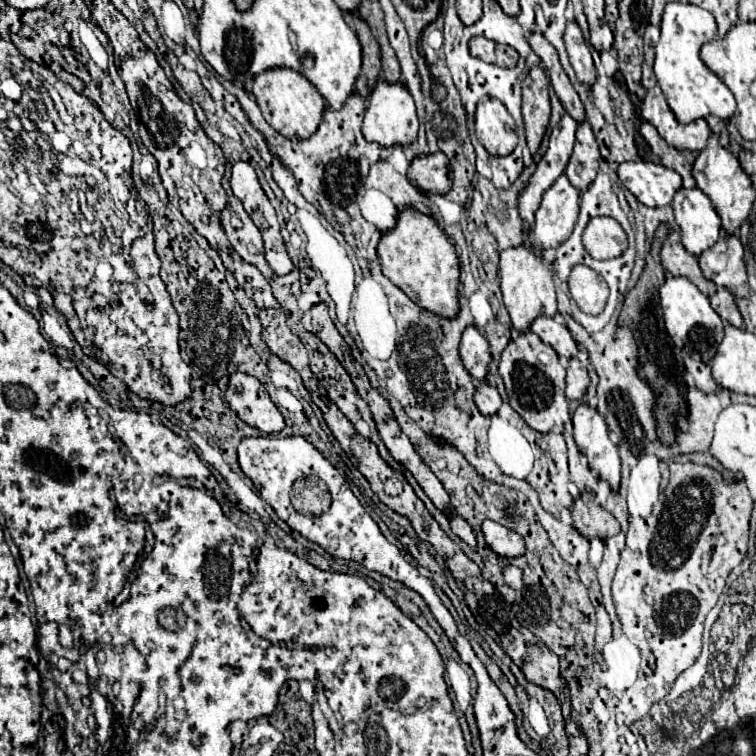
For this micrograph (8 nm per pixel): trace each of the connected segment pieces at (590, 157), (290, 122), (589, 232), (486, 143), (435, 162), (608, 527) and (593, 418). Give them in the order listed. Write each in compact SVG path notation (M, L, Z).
M584 122L578 126L576 146L574 146L574 152L566 168L566 176L574 188L584 192L594 182L598 174L598 160L600 160L600 152L598 152L594 132L590 124Z
M270 68L264 70L262 74L256 74L256 78L252 80L252 94L266 122L286 138L292 140L310 138L322 120L322 112L324 112L322 94L308 78L304 78L304 74L292 68Z
M608 216L592 218L584 230L584 248L596 260L610 260L628 248L628 238L622 226Z
M480 102L476 108L476 136L490 156L508 156L516 148L514 122L502 102Z
M444 152L416 156L408 168L408 180L424 192L446 194L452 186L448 176L448 158Z
M584 492L570 510L572 510L572 518L574 518L574 528L588 540L592 540L592 538L606 540L620 532L620 524L616 522L616 518L610 512L606 512L594 500L594 496L590 492Z
M578 406L574 412L574 440L580 452L588 458L592 470L610 484L614 492L620 488L620 458L618 448L608 438L604 416L590 406Z

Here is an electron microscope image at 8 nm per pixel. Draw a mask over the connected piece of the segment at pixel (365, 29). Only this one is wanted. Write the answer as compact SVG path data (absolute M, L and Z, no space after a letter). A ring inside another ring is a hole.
M346 12L344 18L346 18L346 24L356 32L362 44L362 72L356 80L356 92L362 96L370 96L376 80L380 78L380 70L382 70L380 46L376 38L372 36L370 26L358 16L358 12Z

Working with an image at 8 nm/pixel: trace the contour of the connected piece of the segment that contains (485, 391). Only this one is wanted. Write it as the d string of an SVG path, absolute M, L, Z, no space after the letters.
M488 380L480 382L476 386L476 392L474 392L474 402L478 406L478 410L484 414L484 416L490 416L490 414L496 414L502 400L500 400L500 394L496 390L496 386L490 386Z

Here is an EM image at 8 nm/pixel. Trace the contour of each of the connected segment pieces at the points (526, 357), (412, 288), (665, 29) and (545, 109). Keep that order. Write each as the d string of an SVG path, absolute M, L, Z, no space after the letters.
M526 332L518 334L502 352L500 358L500 376L506 384L510 406L526 420L526 424L542 434L550 432L558 422L570 420L568 400L564 396L566 388L566 370L558 360L558 354L552 346L544 344L536 334Z
M412 208L400 210L396 226L384 232L378 242L378 258L382 274L390 278L412 302L444 318L454 318L458 314L458 256L448 236L430 214Z
M668 2L662 14L660 30L662 34L656 44L654 72L678 122L688 124L696 118L706 118L708 114L714 114L720 120L730 120L736 112L736 100L728 86L724 86L724 82L700 58L700 48L716 38L716 18L700 6Z
M534 66L522 86L522 114L526 124L526 142L530 154L540 148L550 122L550 82L540 66Z

